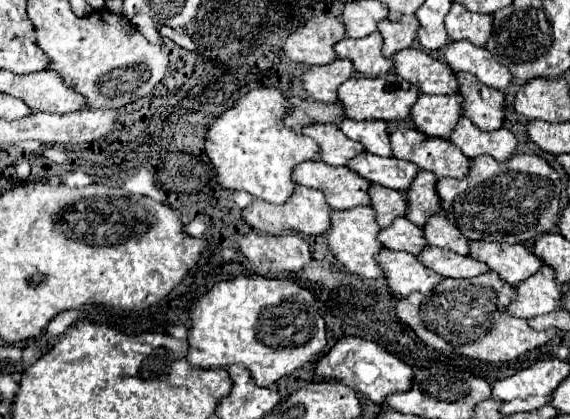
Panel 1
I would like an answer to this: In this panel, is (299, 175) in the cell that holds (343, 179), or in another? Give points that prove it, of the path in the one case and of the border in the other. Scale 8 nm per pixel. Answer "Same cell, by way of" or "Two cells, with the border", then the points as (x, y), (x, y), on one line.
Same cell, by way of (321, 183)

